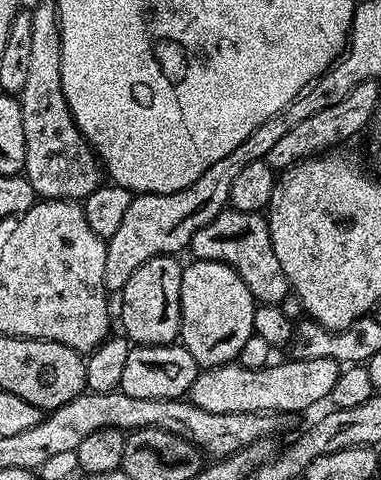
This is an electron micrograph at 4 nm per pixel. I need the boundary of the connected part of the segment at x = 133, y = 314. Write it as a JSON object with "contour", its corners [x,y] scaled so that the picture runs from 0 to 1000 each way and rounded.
{"contour":[[[423,529],[412,538],[386,542],[365,558],[344,567],[344,575],[328,585],[328,598],[312,606],[318,621],[318,679],[325,702],[341,715],[362,721],[449,721],[467,710],[475,692],[475,635],[470,633],[470,608],[475,606],[478,548],[465,548],[462,535]]]}

